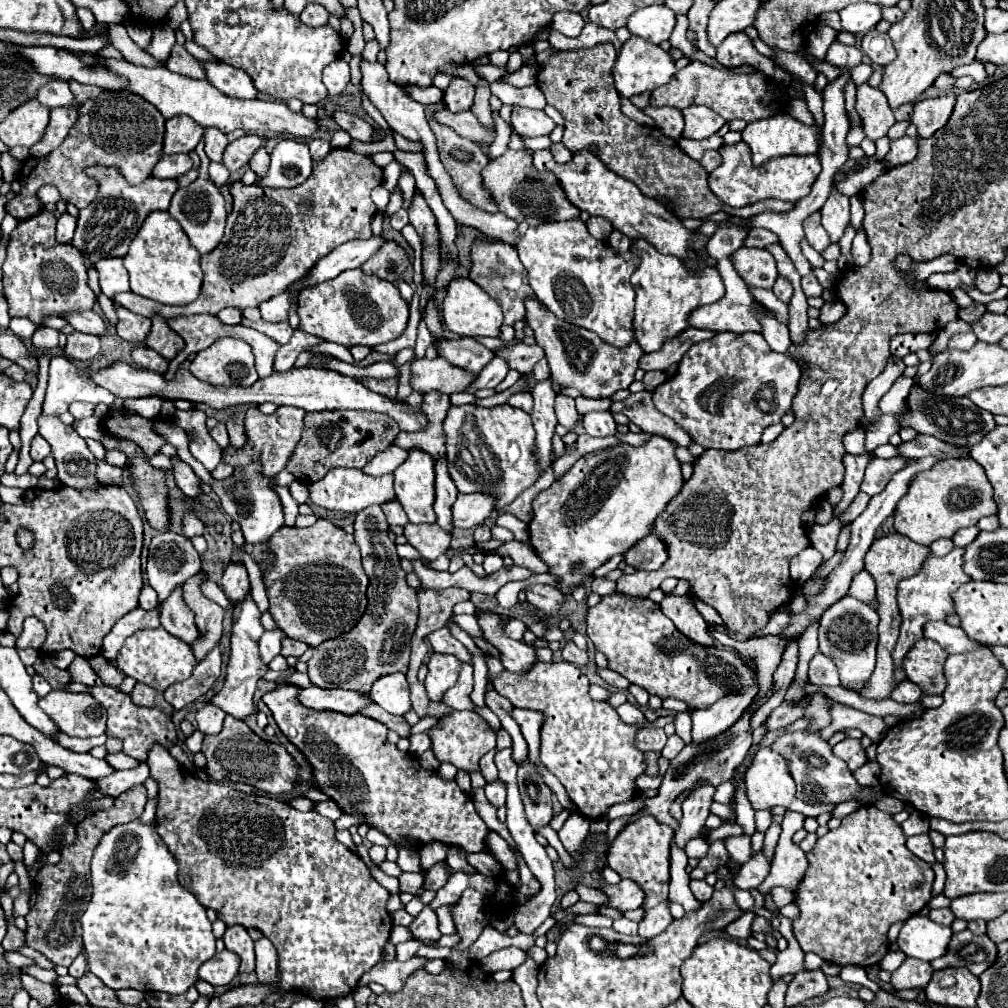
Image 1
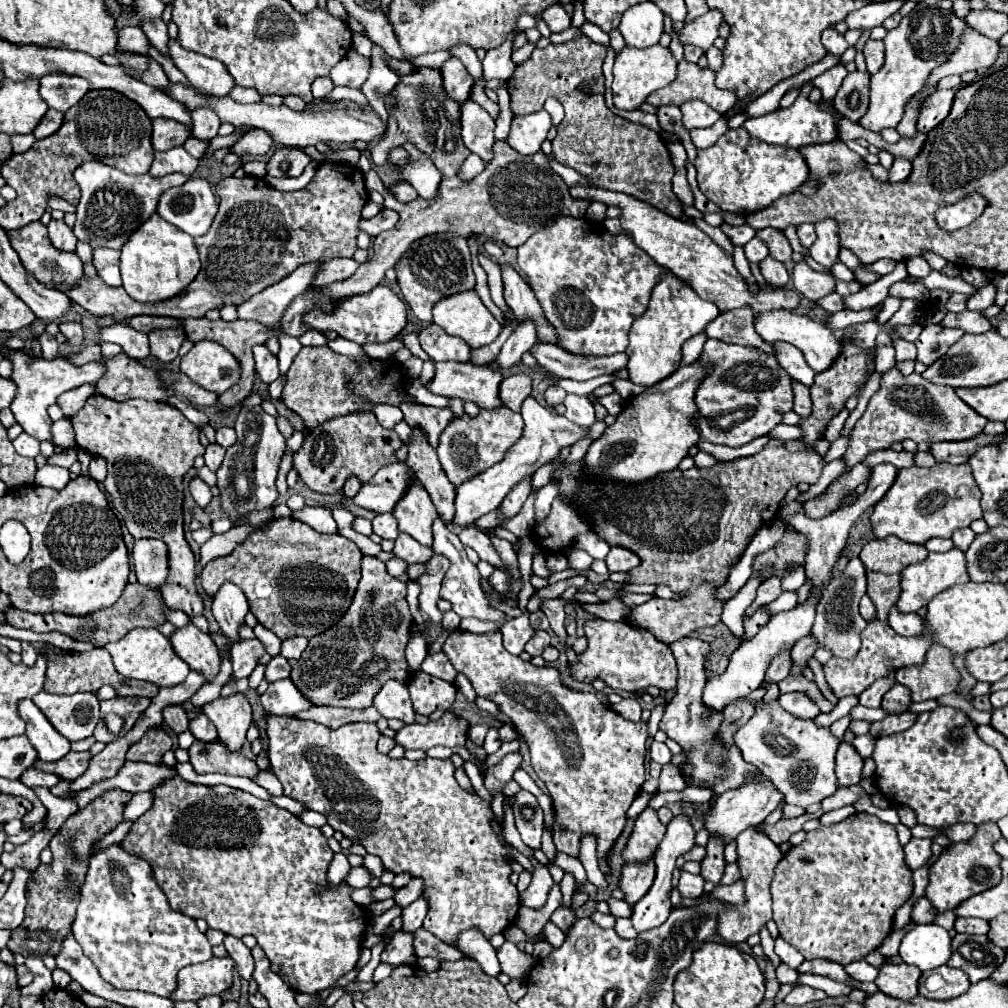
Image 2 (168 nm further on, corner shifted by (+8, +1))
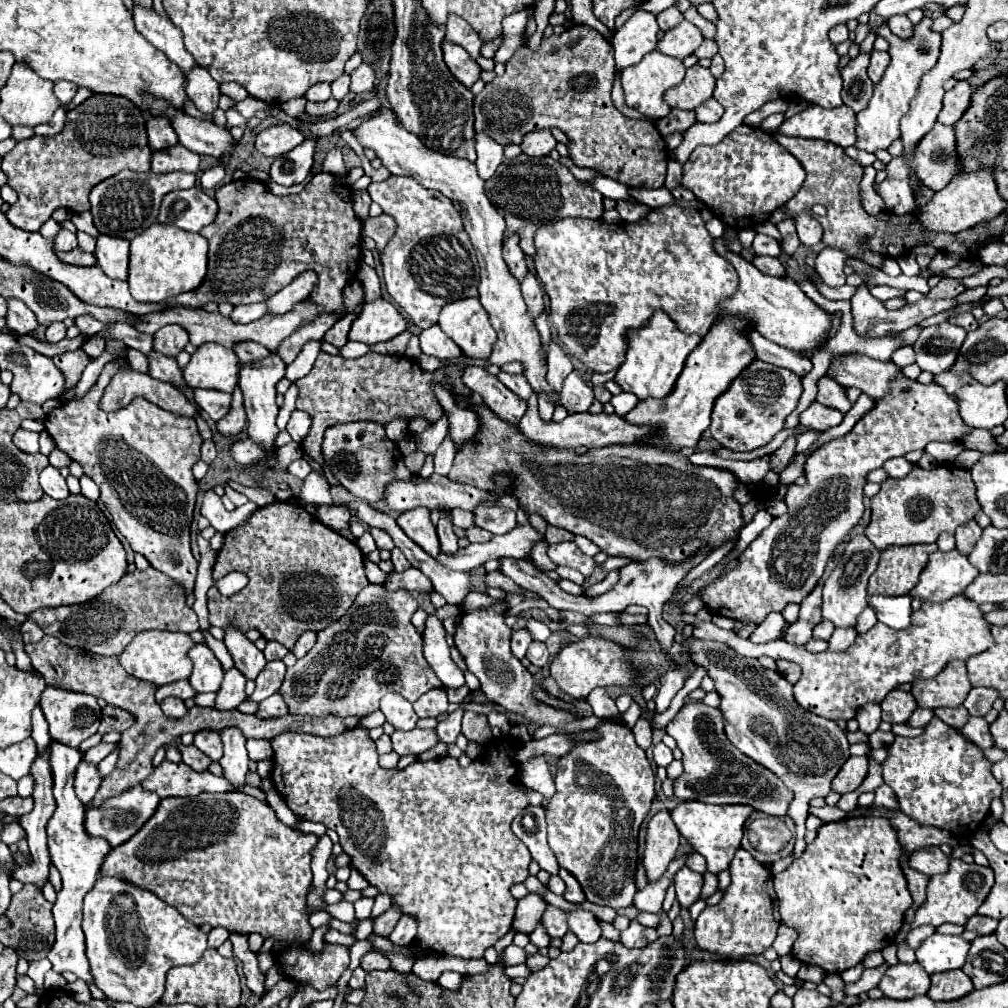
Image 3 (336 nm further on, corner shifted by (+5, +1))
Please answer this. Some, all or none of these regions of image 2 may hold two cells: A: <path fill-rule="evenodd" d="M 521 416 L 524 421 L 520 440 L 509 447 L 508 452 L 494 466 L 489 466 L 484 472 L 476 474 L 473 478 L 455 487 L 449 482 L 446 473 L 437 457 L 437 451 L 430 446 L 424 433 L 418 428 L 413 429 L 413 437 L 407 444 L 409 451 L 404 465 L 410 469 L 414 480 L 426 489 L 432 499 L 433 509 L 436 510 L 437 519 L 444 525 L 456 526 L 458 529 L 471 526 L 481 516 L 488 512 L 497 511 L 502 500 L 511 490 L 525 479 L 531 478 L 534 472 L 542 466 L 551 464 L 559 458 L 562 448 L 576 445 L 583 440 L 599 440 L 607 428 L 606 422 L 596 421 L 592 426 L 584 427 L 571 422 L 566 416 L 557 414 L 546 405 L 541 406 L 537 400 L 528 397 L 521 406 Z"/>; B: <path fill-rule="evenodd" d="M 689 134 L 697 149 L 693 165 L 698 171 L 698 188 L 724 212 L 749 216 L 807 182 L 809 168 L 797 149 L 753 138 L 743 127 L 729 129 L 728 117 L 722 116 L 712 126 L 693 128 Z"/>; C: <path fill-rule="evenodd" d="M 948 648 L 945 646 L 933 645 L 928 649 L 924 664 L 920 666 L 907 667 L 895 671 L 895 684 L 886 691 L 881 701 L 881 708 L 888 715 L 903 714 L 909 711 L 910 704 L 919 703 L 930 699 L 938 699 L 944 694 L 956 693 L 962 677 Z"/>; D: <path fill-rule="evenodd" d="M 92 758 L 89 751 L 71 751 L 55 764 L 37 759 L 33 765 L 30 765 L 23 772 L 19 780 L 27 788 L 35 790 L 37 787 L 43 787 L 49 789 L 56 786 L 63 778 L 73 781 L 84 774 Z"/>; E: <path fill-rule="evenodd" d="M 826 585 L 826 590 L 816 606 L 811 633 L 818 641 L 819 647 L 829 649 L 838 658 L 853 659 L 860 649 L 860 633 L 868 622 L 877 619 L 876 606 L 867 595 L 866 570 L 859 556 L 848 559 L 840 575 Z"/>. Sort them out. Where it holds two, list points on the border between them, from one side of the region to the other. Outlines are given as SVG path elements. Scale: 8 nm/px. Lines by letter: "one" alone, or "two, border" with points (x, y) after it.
A: two, border (456, 487), (454, 506), (452, 525)
B: two, border (729, 129), (708, 147), (697, 149)
C: two, border (895, 683), (901, 683), (908, 689), (912, 702)
D: two, border (34, 764), (38, 769), (51, 773), (55, 772), (61, 778)
E: two, border (866, 595), (860, 599), (858, 605), (859, 613), (866, 623)

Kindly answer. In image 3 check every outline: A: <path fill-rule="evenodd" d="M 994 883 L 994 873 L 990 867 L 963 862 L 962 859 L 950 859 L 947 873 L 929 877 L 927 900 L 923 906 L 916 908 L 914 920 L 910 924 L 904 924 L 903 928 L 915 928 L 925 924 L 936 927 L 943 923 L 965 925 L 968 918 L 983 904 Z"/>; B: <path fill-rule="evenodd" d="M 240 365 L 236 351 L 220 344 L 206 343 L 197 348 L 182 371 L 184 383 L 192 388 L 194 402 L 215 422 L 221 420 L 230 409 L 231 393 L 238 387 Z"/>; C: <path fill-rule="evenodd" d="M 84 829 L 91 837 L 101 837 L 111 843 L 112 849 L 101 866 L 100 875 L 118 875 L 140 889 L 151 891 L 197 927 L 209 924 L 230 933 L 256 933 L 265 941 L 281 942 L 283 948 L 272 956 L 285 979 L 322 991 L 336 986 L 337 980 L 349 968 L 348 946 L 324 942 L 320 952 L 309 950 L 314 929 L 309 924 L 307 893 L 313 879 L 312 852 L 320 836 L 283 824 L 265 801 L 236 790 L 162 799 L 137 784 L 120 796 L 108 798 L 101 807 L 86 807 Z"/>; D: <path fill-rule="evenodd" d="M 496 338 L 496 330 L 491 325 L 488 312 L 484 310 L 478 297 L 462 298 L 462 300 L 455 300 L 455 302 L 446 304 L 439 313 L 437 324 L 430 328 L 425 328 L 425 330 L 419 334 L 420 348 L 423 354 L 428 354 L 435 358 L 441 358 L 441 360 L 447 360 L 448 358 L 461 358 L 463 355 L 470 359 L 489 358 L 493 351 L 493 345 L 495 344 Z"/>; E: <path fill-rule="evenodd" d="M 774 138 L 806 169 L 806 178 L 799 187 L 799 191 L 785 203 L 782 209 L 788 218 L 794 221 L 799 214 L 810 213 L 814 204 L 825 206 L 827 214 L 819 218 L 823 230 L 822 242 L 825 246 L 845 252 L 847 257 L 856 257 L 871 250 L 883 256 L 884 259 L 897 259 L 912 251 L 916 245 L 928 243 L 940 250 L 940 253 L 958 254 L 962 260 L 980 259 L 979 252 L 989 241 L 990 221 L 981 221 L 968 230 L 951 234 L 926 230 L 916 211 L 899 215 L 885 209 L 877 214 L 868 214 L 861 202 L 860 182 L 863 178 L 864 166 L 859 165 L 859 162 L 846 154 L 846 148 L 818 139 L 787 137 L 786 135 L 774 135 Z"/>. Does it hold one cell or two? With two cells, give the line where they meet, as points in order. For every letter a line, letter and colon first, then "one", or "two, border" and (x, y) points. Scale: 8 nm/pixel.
A: one
B: two, border (192, 389), (212, 388), (230, 393)
C: two, border (161, 798), (152, 814), (142, 826), (125, 841), (112, 848)
D: two, border (437, 324), (450, 339), (463, 354)
E: one

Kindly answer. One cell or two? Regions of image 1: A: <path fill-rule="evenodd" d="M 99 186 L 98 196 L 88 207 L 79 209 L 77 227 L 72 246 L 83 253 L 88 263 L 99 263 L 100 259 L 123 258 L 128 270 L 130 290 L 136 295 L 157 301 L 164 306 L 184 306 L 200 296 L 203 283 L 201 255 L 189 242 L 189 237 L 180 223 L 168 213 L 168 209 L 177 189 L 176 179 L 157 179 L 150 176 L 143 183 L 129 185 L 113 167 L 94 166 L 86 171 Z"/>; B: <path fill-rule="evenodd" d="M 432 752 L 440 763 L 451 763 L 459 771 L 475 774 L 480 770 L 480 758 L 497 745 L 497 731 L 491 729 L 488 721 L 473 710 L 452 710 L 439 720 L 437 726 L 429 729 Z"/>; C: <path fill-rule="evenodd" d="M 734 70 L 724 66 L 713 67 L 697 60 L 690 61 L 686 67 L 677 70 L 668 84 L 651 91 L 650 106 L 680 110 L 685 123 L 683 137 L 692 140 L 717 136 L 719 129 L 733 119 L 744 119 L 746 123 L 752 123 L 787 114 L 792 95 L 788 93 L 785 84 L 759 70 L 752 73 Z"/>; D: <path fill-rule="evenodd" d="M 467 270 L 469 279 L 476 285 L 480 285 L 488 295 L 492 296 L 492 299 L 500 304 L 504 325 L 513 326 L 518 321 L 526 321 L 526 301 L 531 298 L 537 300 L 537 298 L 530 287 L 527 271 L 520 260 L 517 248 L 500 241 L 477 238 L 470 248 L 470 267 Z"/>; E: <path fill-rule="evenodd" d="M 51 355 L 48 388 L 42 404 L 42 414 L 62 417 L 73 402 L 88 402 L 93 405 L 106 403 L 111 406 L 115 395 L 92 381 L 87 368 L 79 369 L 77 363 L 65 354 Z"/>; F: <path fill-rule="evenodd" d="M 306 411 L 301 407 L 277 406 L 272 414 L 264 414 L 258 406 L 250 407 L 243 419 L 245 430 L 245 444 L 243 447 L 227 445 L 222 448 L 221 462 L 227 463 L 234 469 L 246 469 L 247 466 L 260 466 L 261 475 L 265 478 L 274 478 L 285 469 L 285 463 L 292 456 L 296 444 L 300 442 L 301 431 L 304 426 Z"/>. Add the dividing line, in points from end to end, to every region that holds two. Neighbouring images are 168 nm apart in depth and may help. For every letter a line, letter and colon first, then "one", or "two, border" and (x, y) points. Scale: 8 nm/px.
A: two, border (167, 210), (152, 210), (143, 219), (129, 242), (127, 252), (123, 258)
B: one
C: two, border (681, 111), (694, 104), (705, 105), (727, 121)
D: one
E: one
F: one

